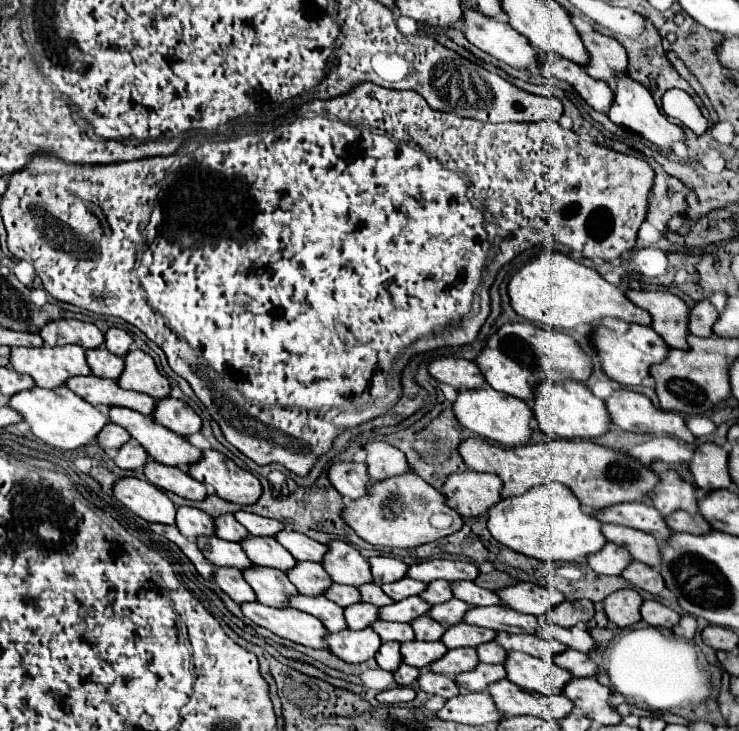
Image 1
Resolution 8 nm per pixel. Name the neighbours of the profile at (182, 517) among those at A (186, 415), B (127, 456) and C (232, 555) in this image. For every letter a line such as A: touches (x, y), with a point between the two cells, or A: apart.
A: apart
B: apart
C: touches (204, 535)

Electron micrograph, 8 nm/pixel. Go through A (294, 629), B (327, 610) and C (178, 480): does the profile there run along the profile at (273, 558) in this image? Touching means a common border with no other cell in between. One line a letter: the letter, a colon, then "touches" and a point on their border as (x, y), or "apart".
A: apart
B: apart
C: apart

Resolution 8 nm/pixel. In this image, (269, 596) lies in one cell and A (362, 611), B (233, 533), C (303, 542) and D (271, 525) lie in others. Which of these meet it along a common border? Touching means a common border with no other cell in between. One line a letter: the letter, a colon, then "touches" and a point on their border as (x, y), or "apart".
A: apart
B: apart
C: apart
D: apart

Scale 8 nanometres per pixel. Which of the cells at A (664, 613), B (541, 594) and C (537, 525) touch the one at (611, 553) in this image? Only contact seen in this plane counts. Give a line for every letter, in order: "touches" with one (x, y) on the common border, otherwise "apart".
A: apart
B: apart
C: touches (597, 551)

